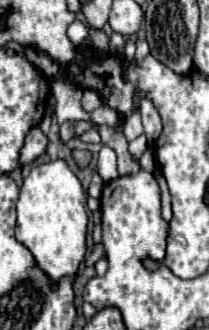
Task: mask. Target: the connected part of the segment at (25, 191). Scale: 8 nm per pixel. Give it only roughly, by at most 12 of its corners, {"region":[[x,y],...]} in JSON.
{"region":[[66,162],[32,168],[16,240],[52,284],[78,274],[87,194]]}

